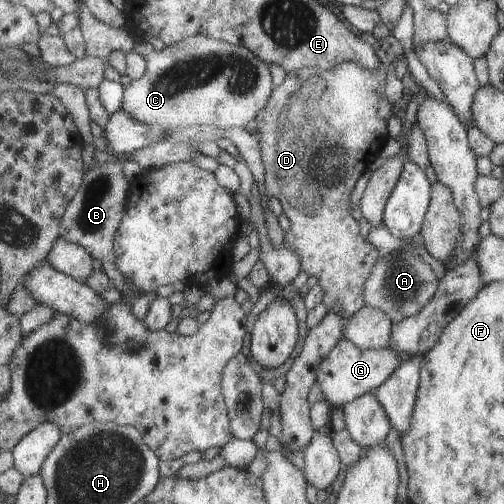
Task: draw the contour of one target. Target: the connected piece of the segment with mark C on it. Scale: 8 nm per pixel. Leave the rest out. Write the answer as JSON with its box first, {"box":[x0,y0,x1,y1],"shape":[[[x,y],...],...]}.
{"box":[122,34,274,130],"shape":[[[200,34],[189,36],[160,51],[156,51],[148,41],[139,39],[133,50],[146,60],[146,70],[142,78],[132,80],[130,85],[124,88],[122,110],[134,120],[144,122],[148,126],[158,126],[162,130],[180,129],[192,124],[214,125],[223,129],[245,127],[267,106],[270,94],[274,94],[270,66],[243,46],[214,40]]]}

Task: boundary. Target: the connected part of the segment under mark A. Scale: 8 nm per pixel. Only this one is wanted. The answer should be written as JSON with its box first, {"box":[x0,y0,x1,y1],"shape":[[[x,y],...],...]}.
{"box":[364,249,439,324],"shape":[[[406,249],[381,252],[376,255],[371,275],[364,283],[364,300],[367,306],[382,310],[394,324],[398,324],[423,310],[436,295],[439,283],[434,270],[416,252]]]}

